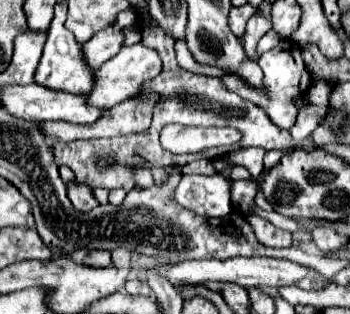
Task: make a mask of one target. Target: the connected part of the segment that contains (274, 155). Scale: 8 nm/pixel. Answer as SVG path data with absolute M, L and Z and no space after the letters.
M269 150L265 153L265 160L263 160L263 176L265 176L265 172L269 172L269 168L273 168L273 164L277 164L277 160L280 160L283 154L287 152L293 152L294 150Z

